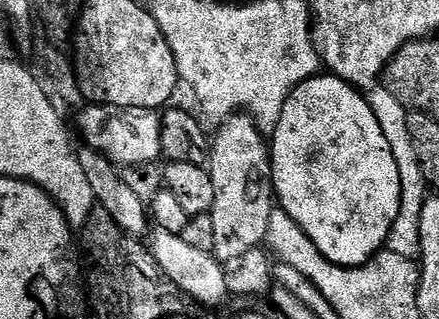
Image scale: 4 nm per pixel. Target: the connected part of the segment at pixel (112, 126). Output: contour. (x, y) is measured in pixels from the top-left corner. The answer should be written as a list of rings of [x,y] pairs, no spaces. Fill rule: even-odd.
[[[91,103],[78,114],[79,129],[86,144],[104,153],[116,166],[147,165],[160,160],[162,154],[162,123],[160,114],[153,109],[126,109],[116,105]]]

